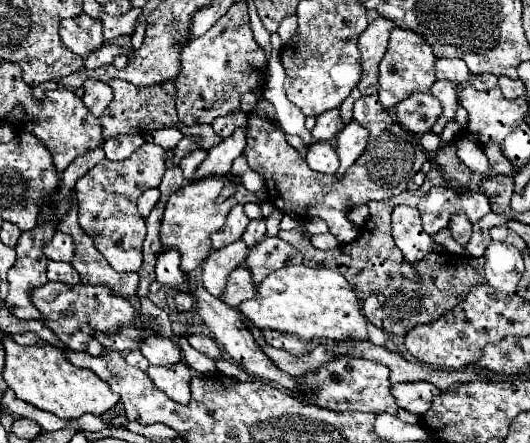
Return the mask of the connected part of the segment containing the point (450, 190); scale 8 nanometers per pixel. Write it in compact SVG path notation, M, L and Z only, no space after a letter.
M431 187L417 205L423 221L423 231L435 235L439 229L449 225L453 211L465 211L471 223L491 211L489 199L479 191L461 187Z

